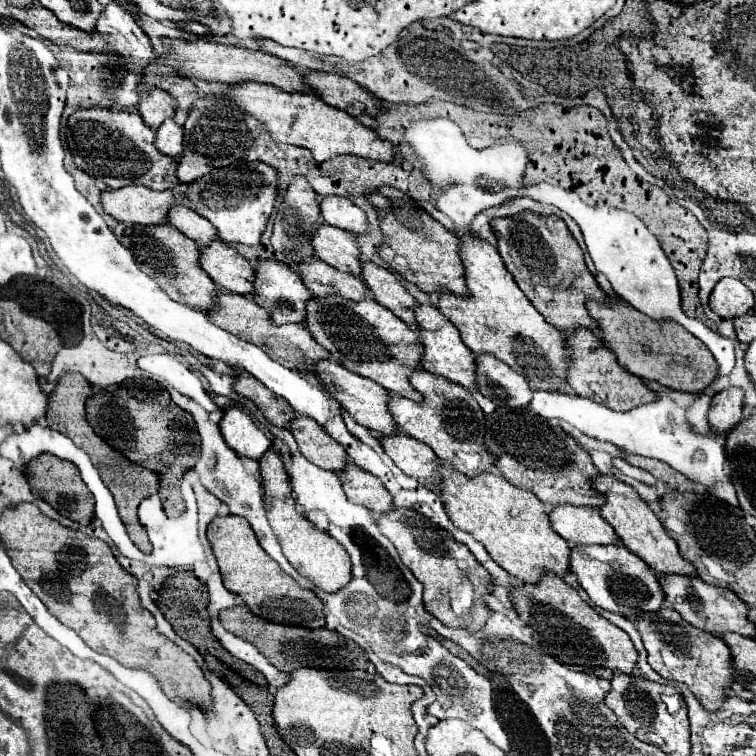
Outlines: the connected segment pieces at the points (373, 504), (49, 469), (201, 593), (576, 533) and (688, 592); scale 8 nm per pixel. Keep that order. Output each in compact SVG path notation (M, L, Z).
M349 462L343 470L339 470L337 476L343 484L343 492L349 502L361 504L373 510L375 514L383 514L383 512L389 512L389 508L393 508L393 502L391 502L393 498L387 492L387 488L381 484L381 480L361 470L353 462Z
M39 454L37 458L29 460L29 464L25 466L25 478L31 486L31 492L45 500L47 504L51 504L61 516L67 516L83 526L87 526L93 518L93 496L91 492L85 488L85 482L81 480L77 468L71 462L59 460L53 454Z
M177 572L177 574L169 576L169 578L163 582L161 590L159 590L159 602L157 602L157 606L159 606L161 612L163 612L163 616L169 620L169 624L173 626L173 630L175 630L181 638L189 640L189 642L191 642L195 648L199 648L201 652L213 654L215 658L219 658L223 664L227 664L231 670L235 670L235 672L241 674L243 678L247 678L247 680L251 680L251 682L255 682L255 684L259 684L259 686L267 686L267 680L265 680L265 676L263 676L261 672L257 672L255 668L251 668L251 666L245 664L245 662L239 662L239 660L237 660L235 656L231 656L227 650L221 650L221 648L219 648L219 642L213 638L211 628L209 628L209 616L207 616L207 610L205 610L207 604L209 604L207 588L205 588L205 584L203 584L193 572Z
M555 506L549 512L549 522L559 536L573 544L615 544L619 540L599 510L589 506Z
M661 574L659 584L665 592L665 602L673 610L677 610L689 624L693 624L701 630L707 630L715 636L721 636L723 632L735 632L741 636L755 638L755 628L753 628L753 624L749 624L749 620L745 616L747 606L739 600L739 596L735 592L707 584L697 576L689 578L689 576L681 576L681 574L669 574L669 576Z

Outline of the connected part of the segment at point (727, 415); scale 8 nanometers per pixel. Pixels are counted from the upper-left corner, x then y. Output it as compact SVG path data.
M727 388L713 396L713 404L709 408L711 430L725 434L727 428L733 428L741 420L745 392L741 388Z

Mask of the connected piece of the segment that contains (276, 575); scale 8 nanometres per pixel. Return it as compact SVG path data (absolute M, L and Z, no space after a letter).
M233 514L215 518L207 528L207 540L217 558L225 588L233 594L239 594L253 614L269 622L285 622L291 626L305 626L305 628L325 626L321 600L313 592L301 588L289 574L281 570L281 566L275 560L271 560L265 554L245 518Z

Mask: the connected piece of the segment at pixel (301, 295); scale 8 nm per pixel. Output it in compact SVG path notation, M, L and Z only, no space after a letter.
M259 258L259 264L255 266L253 288L255 288L255 292L251 294L253 302L265 308L271 314L271 322L277 326L287 322L301 322L305 318L305 300L313 296L301 282L301 278L287 264L269 258Z

